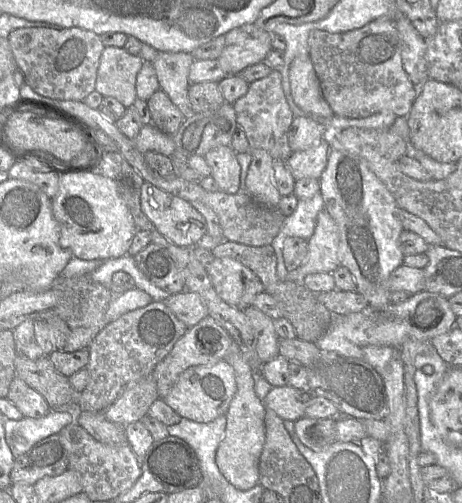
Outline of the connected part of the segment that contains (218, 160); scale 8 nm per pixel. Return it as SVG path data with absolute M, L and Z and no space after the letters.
M219 146L204 156L219 191L236 194L239 190L240 165L231 146Z

